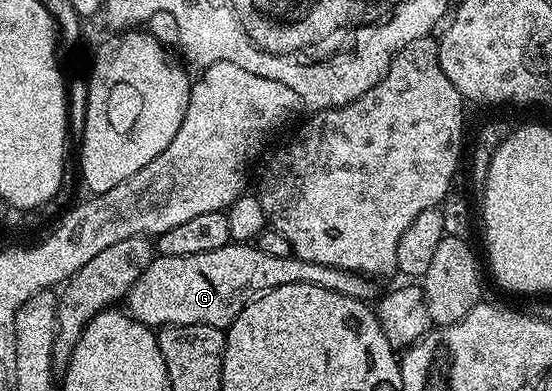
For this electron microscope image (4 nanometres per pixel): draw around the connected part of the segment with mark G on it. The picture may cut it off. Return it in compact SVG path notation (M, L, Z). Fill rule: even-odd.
M230 242L219 250L207 250L207 254L154 255L128 292L127 311L154 330L167 324L206 324L225 330L251 301L272 288L292 284L323 286L366 302L378 295L376 283L359 272L307 262L294 255L279 258L263 254L249 242Z

